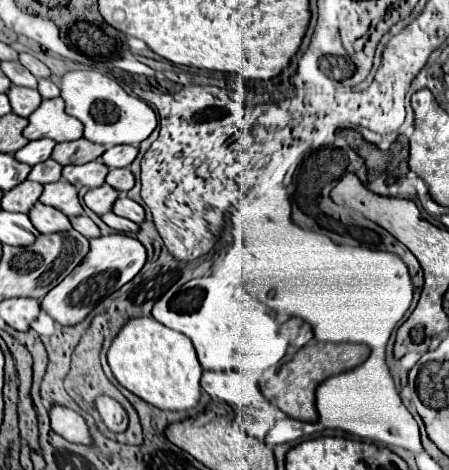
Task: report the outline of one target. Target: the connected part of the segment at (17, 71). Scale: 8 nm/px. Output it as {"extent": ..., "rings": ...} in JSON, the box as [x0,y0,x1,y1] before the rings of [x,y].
{"extent":[1,61,37,89],"rings":[[[1,61],[1,71],[11,79],[13,85],[37,89],[37,79],[19,61]]]}

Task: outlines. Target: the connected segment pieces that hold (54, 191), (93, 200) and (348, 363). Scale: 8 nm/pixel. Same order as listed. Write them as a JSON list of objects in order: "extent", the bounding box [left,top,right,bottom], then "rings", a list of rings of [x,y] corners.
[{"extent":[39,179,83,217],"rings":[[[61,179],[57,183],[49,183],[45,185],[45,191],[39,199],[41,203],[45,205],[51,205],[59,211],[63,211],[67,217],[73,217],[73,215],[81,215],[83,213],[83,207],[79,203],[79,191],[75,185],[71,185],[69,181]]]},{"extent":[83,183,119,215],"rings":[[[105,183],[105,185],[101,185],[101,187],[89,189],[87,195],[83,197],[83,201],[85,201],[85,205],[87,205],[89,209],[93,209],[97,215],[103,215],[103,213],[111,211],[111,207],[113,207],[113,203],[115,203],[117,197],[119,197],[119,191],[113,189],[113,187],[109,187],[109,185]]]},{"extent":[259,341,371,423],"rings":[[[311,341],[305,349],[299,349],[290,361],[281,361],[279,365],[261,371],[259,389],[267,397],[267,401],[271,401],[275,408],[279,408],[286,416],[307,421],[307,423],[315,423],[317,421],[317,409],[315,409],[317,387],[325,379],[365,363],[369,355],[371,355],[371,349],[367,345]]]}]

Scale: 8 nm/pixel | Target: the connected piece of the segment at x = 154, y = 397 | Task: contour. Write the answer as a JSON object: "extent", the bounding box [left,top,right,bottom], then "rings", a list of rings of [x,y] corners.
{"extent":[107,317,203,411],"rings":[[[135,317],[127,321],[113,339],[107,361],[115,379],[145,403],[167,411],[185,411],[199,403],[199,379],[203,369],[197,361],[191,339],[157,323],[153,317]]]}

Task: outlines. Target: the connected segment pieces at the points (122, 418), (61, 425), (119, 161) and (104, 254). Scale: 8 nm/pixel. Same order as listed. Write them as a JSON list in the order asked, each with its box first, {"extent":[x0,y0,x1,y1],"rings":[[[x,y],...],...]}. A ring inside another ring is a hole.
[{"extent":[95,395,127,431],"rings":[[[101,395],[95,399],[95,407],[101,415],[101,419],[105,421],[105,425],[111,429],[111,431],[125,431],[127,429],[127,413],[125,409],[111,397],[107,395]]]},{"extent":[49,405,93,445],"rings":[[[53,405],[49,411],[49,417],[51,417],[53,431],[59,433],[63,439],[77,443],[77,445],[93,445],[93,437],[85,419],[73,409]]]},{"extent":[101,145,139,169],"rings":[[[115,145],[111,149],[107,149],[103,155],[101,155],[101,161],[111,167],[111,169],[117,169],[117,167],[129,167],[135,157],[137,157],[139,149],[133,147],[133,145]]]},{"extent":[41,233,145,325],"rings":[[[111,233],[102,234],[105,237],[97,237],[97,239],[91,239],[89,243],[91,243],[91,249],[89,249],[89,253],[85,255],[85,259],[55,287],[55,289],[51,289],[47,295],[45,295],[45,299],[41,301],[41,307],[57,321],[57,323],[61,323],[61,325],[77,325],[79,321],[83,321],[89,313],[91,313],[91,309],[101,301],[101,299],[105,299],[109,293],[115,293],[117,289],[121,289],[127,281],[131,281],[139,271],[141,271],[141,267],[143,267],[143,263],[145,263],[145,247],[137,241],[137,239],[133,239],[133,237],[129,237],[129,235],[123,235],[123,233]]]}]

